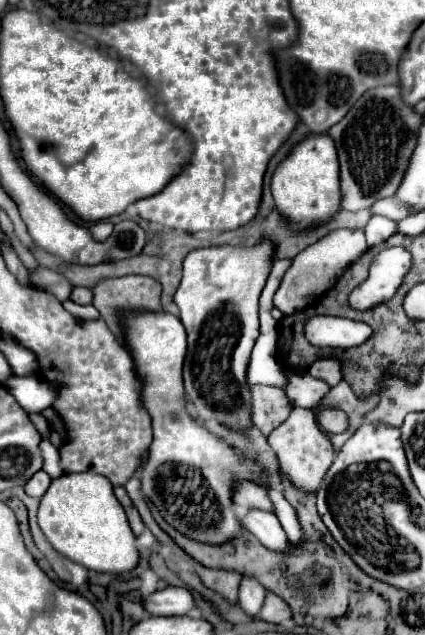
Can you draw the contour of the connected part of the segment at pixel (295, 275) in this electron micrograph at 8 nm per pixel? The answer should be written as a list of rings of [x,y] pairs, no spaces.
[[[339,228],[329,232],[327,236],[323,236],[321,240],[317,240],[315,244],[307,246],[303,252],[299,252],[293,258],[291,268],[287,270],[287,274],[283,276],[283,282],[279,286],[279,290],[275,292],[273,304],[287,316],[307,308],[311,304],[311,300],[319,298],[321,294],[325,294],[337,280],[339,276],[367,250],[367,242],[365,242],[365,230],[361,228]]]

